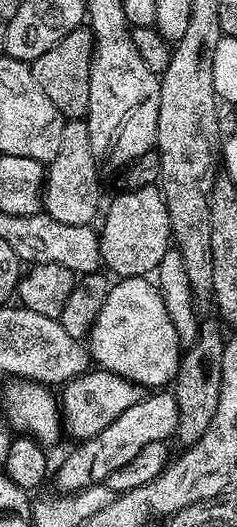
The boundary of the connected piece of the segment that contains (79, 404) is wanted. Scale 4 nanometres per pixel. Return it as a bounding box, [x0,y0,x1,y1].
[58,368,145,440]

